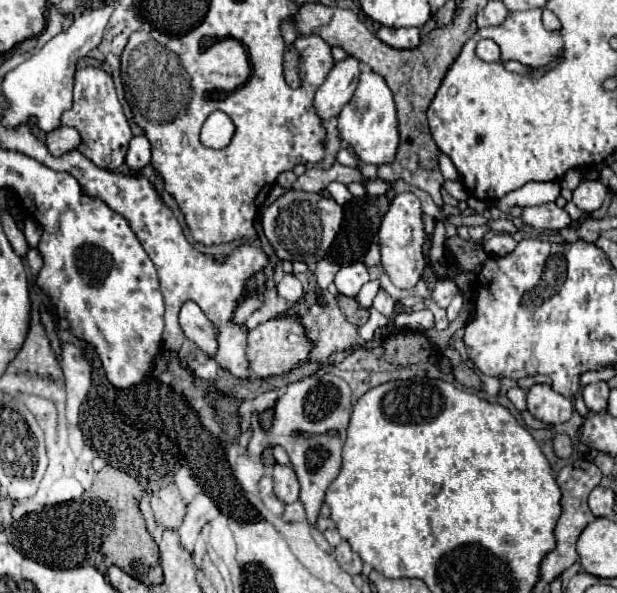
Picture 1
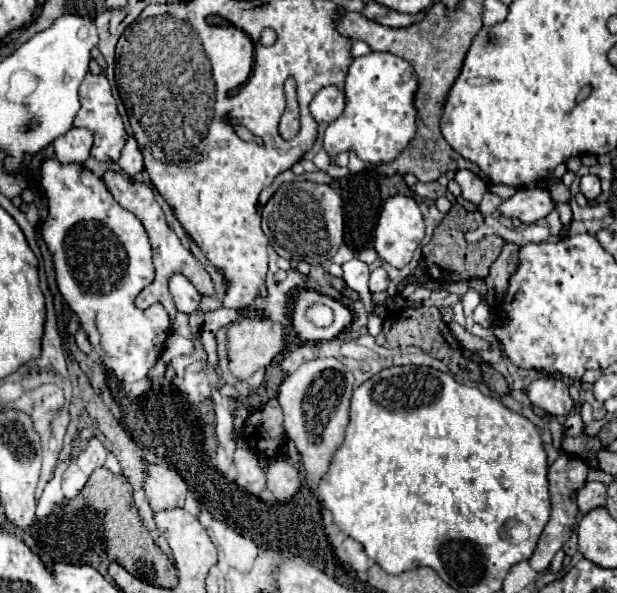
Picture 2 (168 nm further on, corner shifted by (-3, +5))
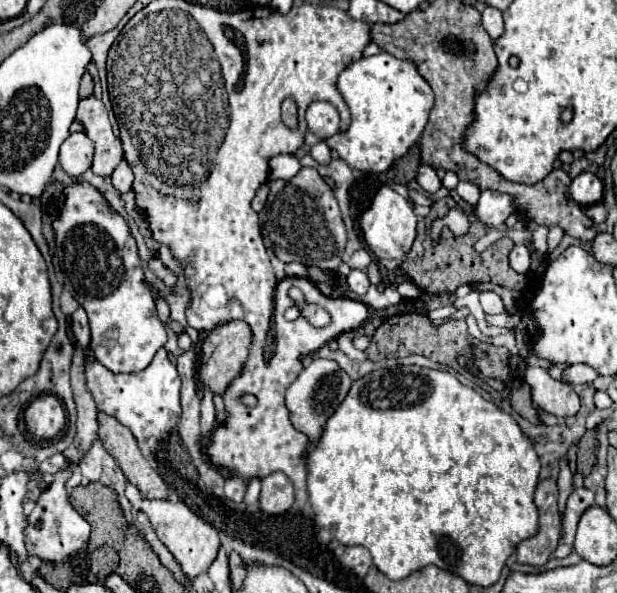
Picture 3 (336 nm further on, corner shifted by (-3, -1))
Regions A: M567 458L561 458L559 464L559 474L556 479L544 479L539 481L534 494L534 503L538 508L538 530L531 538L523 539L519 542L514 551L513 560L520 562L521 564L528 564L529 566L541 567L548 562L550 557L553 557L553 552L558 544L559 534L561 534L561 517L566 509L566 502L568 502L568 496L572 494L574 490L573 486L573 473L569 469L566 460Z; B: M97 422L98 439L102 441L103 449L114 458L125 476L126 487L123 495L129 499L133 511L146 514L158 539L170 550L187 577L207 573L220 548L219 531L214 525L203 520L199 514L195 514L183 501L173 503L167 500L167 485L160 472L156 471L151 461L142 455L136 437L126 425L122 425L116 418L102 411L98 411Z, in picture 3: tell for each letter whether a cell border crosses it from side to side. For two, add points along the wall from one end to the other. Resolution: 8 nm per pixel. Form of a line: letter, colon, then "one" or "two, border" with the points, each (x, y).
A: two, border (556, 479), (555, 484), (558, 489), (557, 511), (561, 516)
B: two, border (126, 483), (131, 483), (148, 498), (166, 499)

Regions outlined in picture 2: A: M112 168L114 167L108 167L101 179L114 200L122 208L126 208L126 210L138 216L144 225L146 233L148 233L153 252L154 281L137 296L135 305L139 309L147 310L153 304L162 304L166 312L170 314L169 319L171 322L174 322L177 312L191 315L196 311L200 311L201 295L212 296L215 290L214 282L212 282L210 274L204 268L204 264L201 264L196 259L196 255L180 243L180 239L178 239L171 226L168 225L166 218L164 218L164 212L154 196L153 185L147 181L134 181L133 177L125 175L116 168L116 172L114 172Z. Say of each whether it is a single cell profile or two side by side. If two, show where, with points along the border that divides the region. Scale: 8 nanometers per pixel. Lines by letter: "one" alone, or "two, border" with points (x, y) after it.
A: two, border (200, 295), (181, 273), (176, 273), (168, 281), (168, 288), (177, 311)

